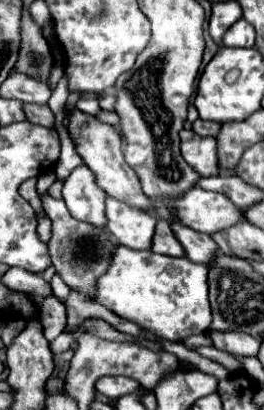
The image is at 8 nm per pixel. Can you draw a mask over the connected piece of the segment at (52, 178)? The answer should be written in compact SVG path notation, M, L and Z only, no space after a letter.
M50 170L50 171L45 171L42 172L38 177L37 177L37 192L39 194L44 194L48 191L50 186L56 181L56 175L55 172Z

